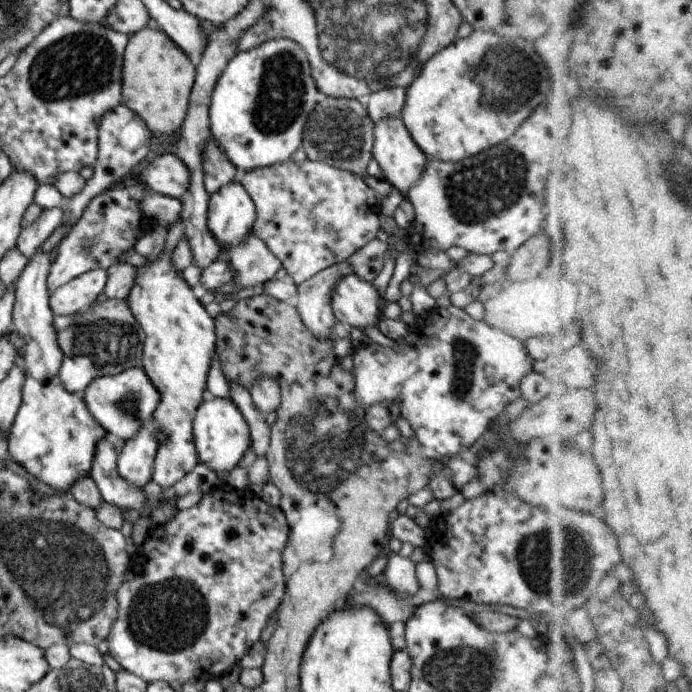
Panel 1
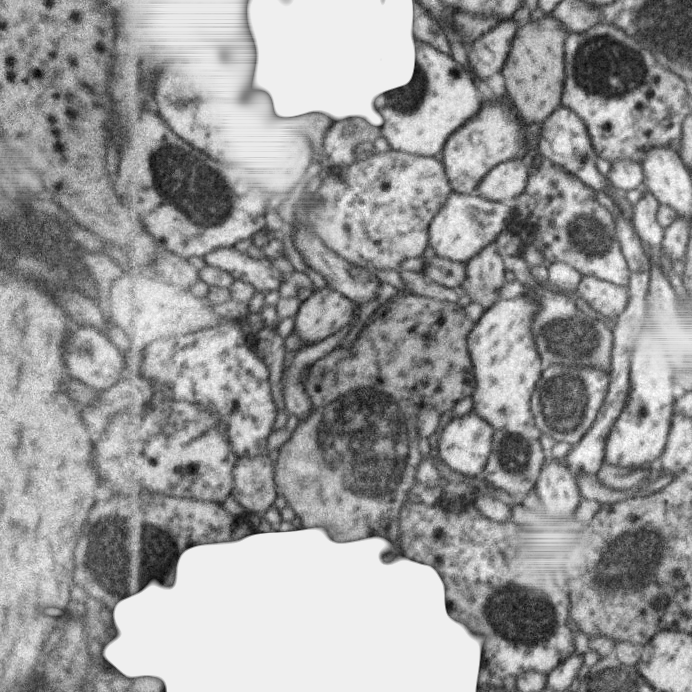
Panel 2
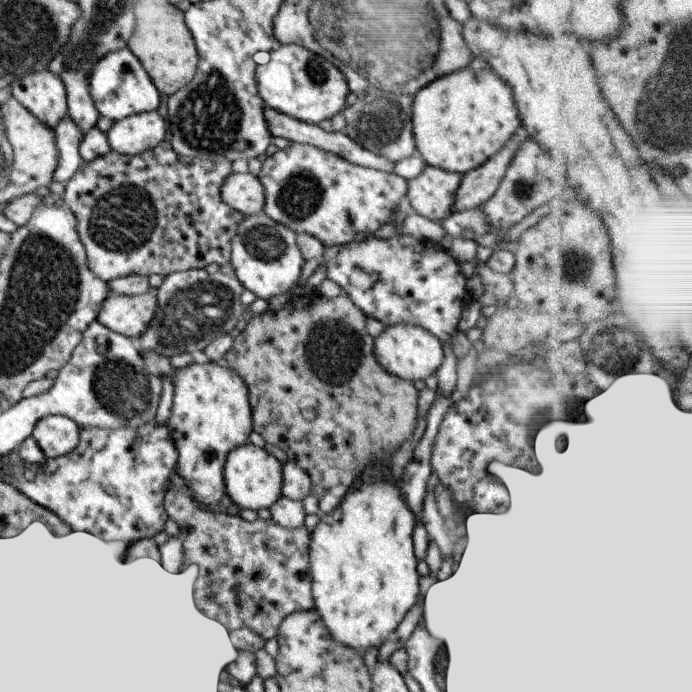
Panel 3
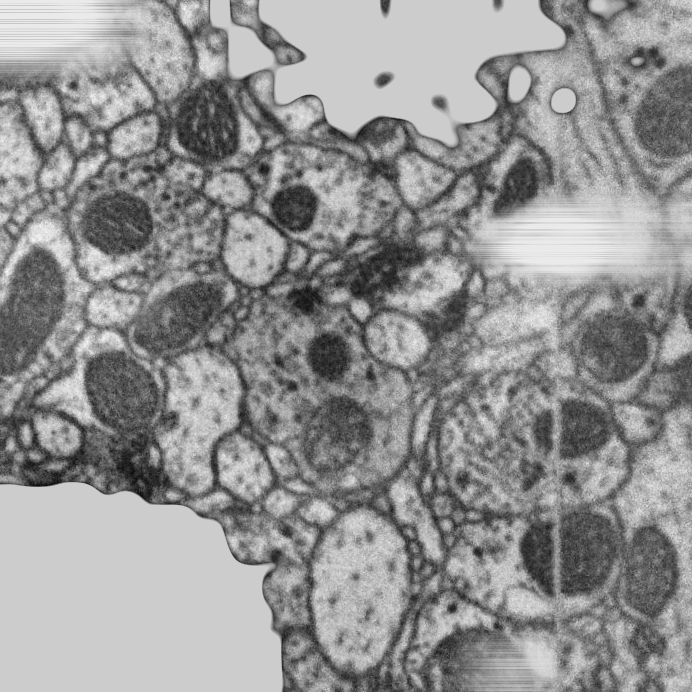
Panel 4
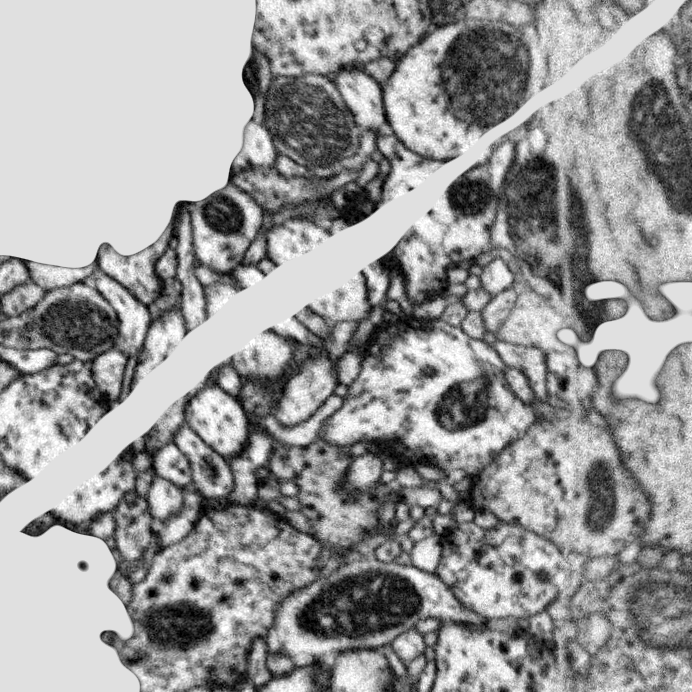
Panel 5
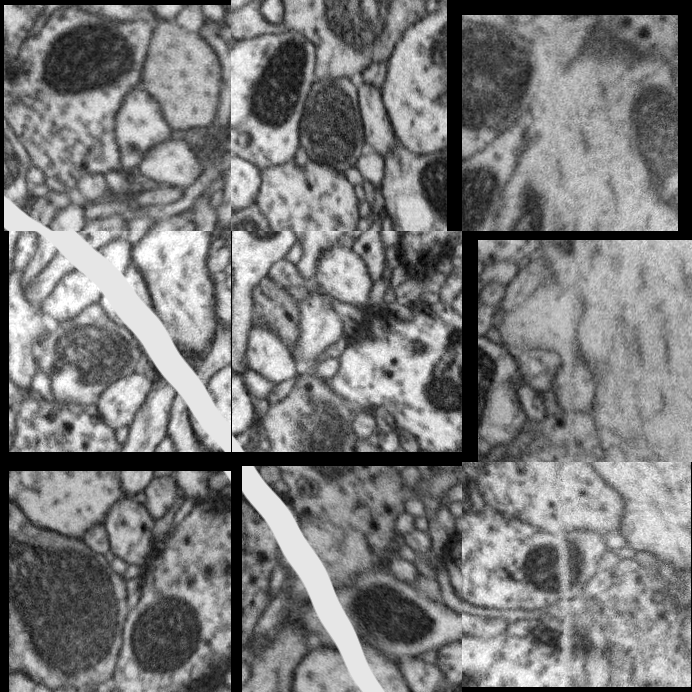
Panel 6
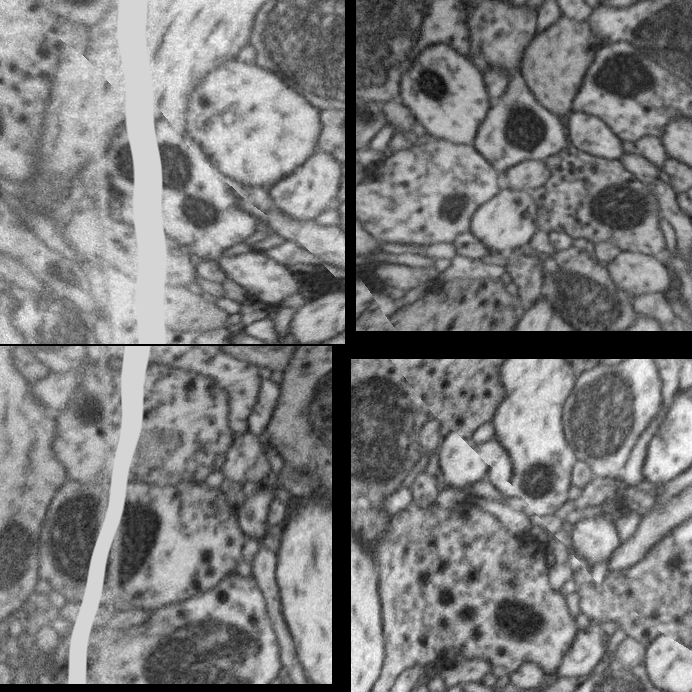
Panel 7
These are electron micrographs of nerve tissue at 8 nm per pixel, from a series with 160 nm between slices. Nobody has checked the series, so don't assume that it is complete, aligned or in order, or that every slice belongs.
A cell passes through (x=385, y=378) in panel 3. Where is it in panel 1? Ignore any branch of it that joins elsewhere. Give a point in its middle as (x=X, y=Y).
(x=338, y=481)

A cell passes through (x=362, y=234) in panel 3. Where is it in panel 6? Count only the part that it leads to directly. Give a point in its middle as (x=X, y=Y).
(x=313, y=210)

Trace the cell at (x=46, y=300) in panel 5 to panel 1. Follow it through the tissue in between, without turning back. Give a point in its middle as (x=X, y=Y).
(x=106, y=340)

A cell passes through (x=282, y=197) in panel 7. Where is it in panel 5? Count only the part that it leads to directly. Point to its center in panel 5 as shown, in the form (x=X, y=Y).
(x=363, y=96)

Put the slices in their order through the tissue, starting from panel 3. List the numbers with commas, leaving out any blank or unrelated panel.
3, 4, 7, 2, 1, 6, 5

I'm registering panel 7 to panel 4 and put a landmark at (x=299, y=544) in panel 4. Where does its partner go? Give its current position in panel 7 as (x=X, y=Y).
(x=394, y=545)

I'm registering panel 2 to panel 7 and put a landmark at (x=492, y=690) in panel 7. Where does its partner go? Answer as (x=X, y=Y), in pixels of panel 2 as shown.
(x=493, y=684)

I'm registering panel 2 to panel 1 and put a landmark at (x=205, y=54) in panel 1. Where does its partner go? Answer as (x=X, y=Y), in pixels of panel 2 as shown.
(x=486, y=54)

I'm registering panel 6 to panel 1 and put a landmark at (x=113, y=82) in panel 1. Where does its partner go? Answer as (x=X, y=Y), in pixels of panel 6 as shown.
(x=135, y=73)

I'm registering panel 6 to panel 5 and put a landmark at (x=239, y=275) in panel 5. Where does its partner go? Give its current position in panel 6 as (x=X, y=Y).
(x=262, y=278)

